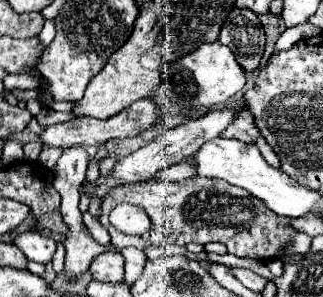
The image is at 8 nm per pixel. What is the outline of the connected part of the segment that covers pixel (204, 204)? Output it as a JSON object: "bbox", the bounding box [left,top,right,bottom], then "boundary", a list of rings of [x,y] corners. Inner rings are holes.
{"bbox":[102,178,298,260],"boundary":[[[188,178],[182,182],[166,182],[166,180],[148,180],[148,182],[136,182],[136,184],[124,184],[110,188],[102,202],[102,226],[110,232],[112,244],[126,248],[146,248],[146,246],[164,246],[164,244],[178,244],[184,246],[188,242],[208,244],[208,242],[220,242],[228,248],[230,254],[242,256],[242,258],[254,258],[254,260],[272,260],[280,252],[284,252],[290,246],[290,240],[294,234],[298,234],[296,228],[290,226],[292,220],[286,220],[286,216],[274,216],[262,200],[256,196],[250,196],[250,192],[232,186],[224,180],[210,180],[210,178]],[[118,202],[136,204],[146,210],[146,214],[152,220],[152,230],[144,236],[124,236],[118,232],[108,216]]]}

